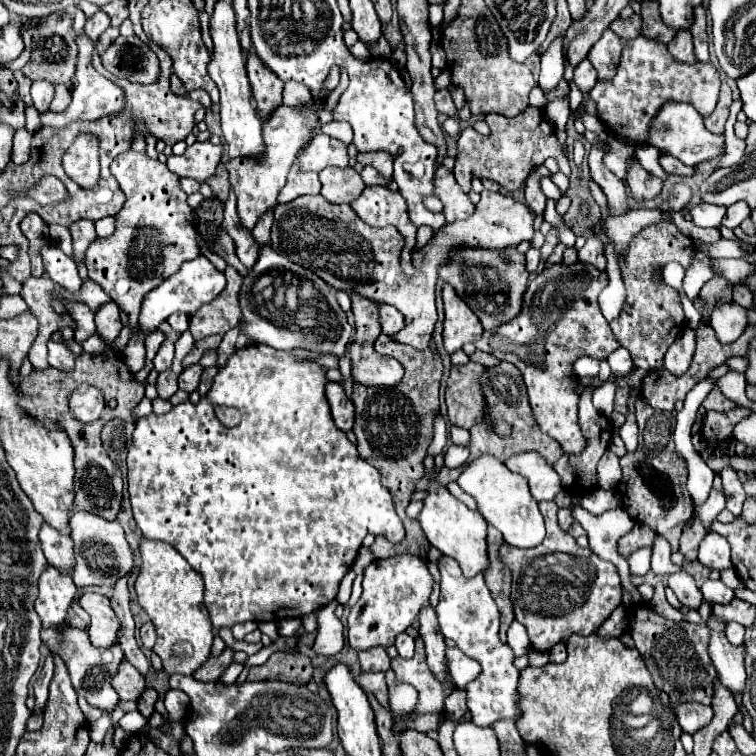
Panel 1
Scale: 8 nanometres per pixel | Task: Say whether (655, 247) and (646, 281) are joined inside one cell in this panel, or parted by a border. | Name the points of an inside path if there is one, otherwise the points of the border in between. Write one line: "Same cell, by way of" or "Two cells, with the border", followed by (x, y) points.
Same cell, by way of (645, 262)

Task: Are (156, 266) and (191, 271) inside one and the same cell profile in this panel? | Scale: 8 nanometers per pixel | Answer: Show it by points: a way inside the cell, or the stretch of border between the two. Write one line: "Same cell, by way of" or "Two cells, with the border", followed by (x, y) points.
Two cells, with the border (152, 332), (144, 330), (139, 323), (143, 297), (146, 297), (150, 290), (159, 286), (166, 278), (178, 272), (184, 262), (197, 258), (201, 254)

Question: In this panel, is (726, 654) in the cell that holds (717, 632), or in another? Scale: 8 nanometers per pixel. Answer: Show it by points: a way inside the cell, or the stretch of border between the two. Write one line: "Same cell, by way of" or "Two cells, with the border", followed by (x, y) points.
Same cell, by way of (718, 645)

